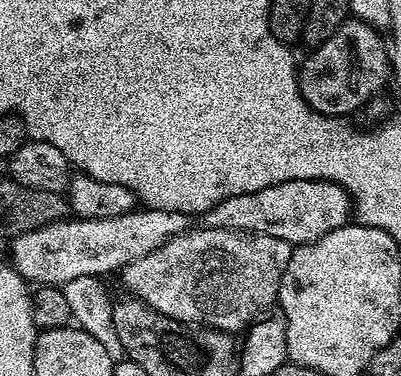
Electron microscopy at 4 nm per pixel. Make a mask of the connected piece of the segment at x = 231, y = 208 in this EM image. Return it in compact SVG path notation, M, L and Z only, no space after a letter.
M292 180L267 186L258 192L227 198L203 213L207 228L230 228L240 232L258 232L271 238L283 238L292 244L310 244L331 230L350 223L353 202L348 192L330 180Z

